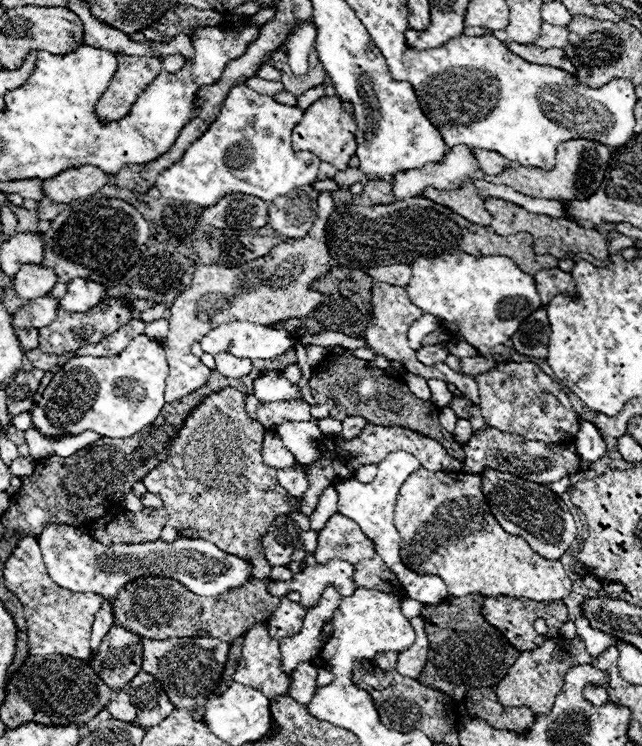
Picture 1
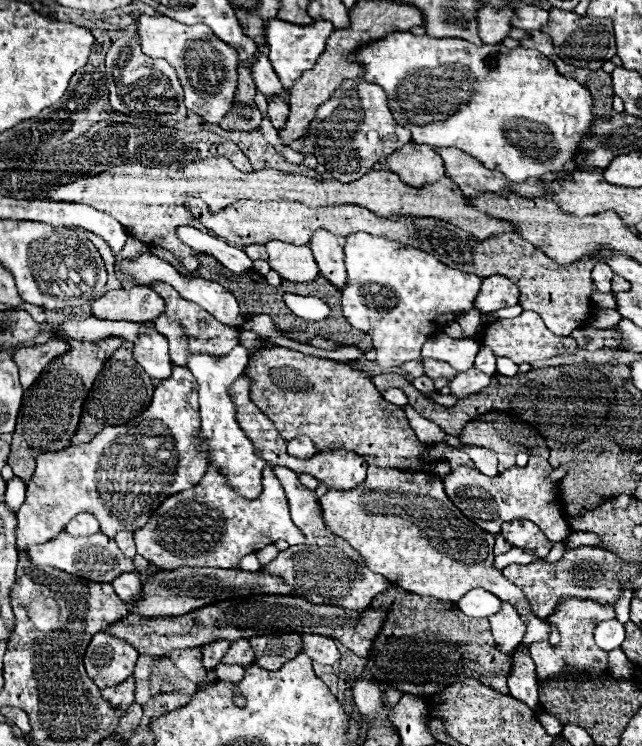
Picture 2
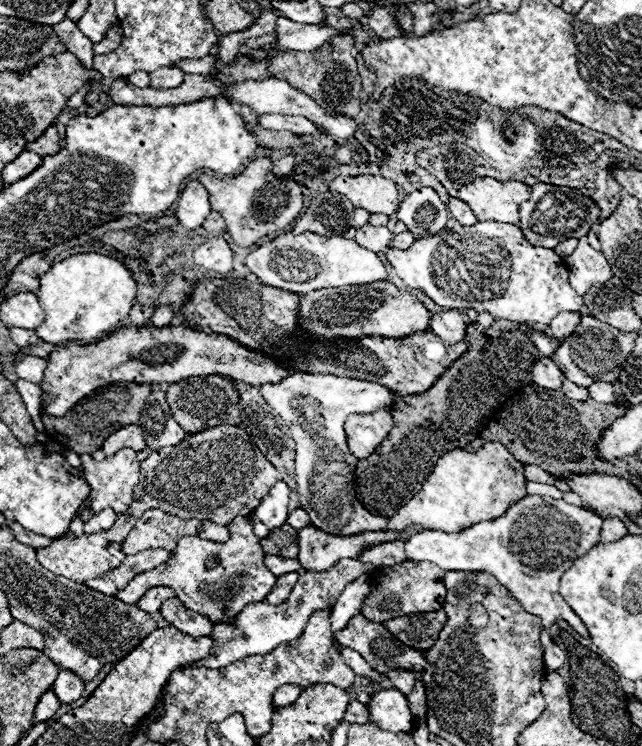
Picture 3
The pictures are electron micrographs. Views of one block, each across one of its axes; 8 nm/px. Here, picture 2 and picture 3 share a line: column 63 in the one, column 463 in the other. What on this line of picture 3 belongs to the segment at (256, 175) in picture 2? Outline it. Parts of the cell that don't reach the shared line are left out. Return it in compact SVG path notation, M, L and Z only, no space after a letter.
M476 178L464 184L456 194L466 202L480 222L496 220L506 224L520 224L520 204L530 198L530 186L524 182L500 182L494 178Z

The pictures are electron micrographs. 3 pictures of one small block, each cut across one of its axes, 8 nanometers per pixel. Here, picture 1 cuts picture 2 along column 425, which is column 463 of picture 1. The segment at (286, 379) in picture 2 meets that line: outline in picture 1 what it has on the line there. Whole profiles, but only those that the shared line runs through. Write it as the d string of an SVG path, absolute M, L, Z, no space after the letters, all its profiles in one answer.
M484 426L482 430L474 432L472 438L466 444L462 444L462 450L464 450L462 470L468 474L480 474L482 470L492 468L498 472L514 474L514 476L530 480L530 482L550 484L550 482L560 480L562 476L570 476L570 474L576 474L578 470L582 470L574 446L550 446L550 444L530 442L530 440L524 440L522 436L504 434L490 426Z

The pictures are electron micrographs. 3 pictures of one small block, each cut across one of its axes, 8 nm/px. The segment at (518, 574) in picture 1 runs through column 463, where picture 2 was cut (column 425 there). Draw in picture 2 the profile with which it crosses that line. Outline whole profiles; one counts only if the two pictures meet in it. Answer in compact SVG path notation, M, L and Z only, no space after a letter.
M368 466L368 476L366 476L366 480L364 480L360 486L356 486L356 488L352 488L352 490L334 490L334 488L330 488L330 490L320 498L320 504L322 504L322 514L324 514L324 520L326 520L326 526L330 528L330 532L334 532L334 534L342 536L344 540L348 540L348 542L364 556L366 566L368 566L372 572L386 576L392 584L398 584L400 588L404 588L404 590L408 590L408 592L412 592L412 594L430 596L430 598L438 598L438 600L444 600L444 602L456 602L456 600L460 600L470 588L486 588L486 590L494 592L500 600L510 602L510 604L520 612L522 620L526 622L526 636L524 636L522 644L528 644L528 646L530 646L530 644L534 644L534 642L540 642L540 640L546 640L546 638L548 638L548 624L542 622L542 620L538 620L538 618L530 612L530 606L526 604L526 598L522 596L522 592L520 592L514 584L510 584L510 580L506 580L500 570L496 570L496 568L492 566L492 564L494 564L494 552L492 552L492 548L494 548L494 536L492 536L490 532L478 528L478 526L476 526L472 520L468 520L458 508L454 508L454 502L446 496L444 484L442 484L442 480L440 480L438 476L434 476L434 474L430 474L430 472L410 472L410 470L398 470L398 468Z

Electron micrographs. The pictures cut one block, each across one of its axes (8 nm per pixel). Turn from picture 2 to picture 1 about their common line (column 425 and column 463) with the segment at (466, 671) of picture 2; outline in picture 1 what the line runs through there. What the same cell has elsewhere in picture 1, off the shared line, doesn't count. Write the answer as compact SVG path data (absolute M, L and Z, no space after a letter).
M450 596L448 602L426 604L422 608L420 616L428 636L428 662L418 678L420 684L440 690L454 700L462 700L468 688L492 688L502 680L502 676L514 664L518 650L484 620L480 612L482 602L484 596Z

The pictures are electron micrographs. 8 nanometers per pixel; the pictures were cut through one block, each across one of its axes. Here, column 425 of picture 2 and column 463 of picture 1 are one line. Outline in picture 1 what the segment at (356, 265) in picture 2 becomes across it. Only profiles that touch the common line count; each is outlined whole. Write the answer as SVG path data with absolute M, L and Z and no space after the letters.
M456 252L436 258L420 258L412 264L412 278L406 286L406 292L412 304L416 304L422 312L436 316L456 342L466 342L476 350L482 346L494 348L498 344L504 344L518 330L520 322L542 306L534 278L524 274L506 256L472 256L466 252Z

